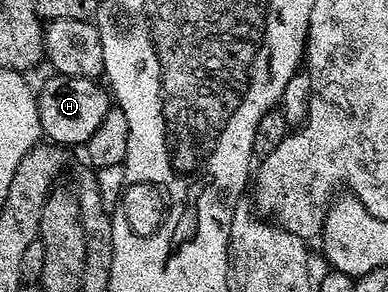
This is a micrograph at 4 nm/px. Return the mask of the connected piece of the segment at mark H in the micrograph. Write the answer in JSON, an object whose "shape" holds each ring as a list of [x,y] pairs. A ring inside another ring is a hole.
{"shape":[[[53,74],[50,77],[36,93],[41,131],[52,143],[62,146],[70,146],[69,144],[83,146],[111,106],[110,93],[102,85],[101,89],[97,82],[82,76]]]}

